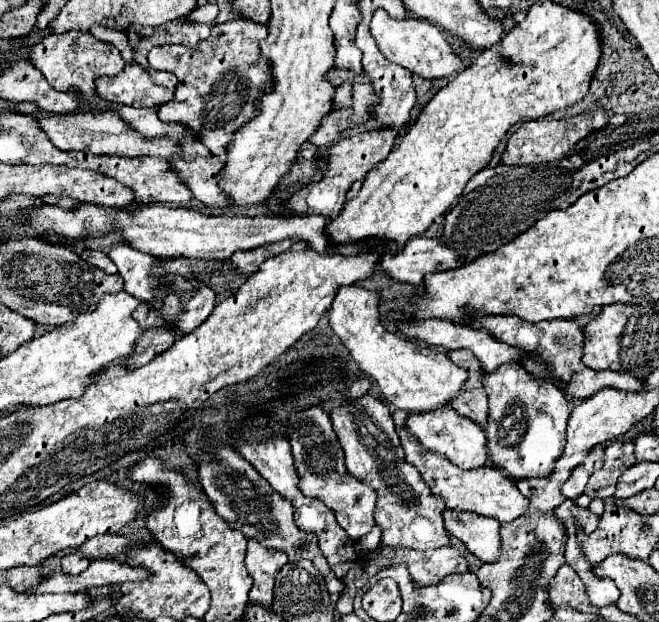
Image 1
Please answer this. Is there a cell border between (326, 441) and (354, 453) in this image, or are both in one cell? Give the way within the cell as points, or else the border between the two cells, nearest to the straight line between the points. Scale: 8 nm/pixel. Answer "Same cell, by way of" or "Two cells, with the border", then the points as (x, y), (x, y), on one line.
Two cells, with the border (330, 414), (333, 429), (344, 451), (344, 466), (353, 477), (366, 483), (376, 491), (376, 507), (374, 512), (376, 526)

